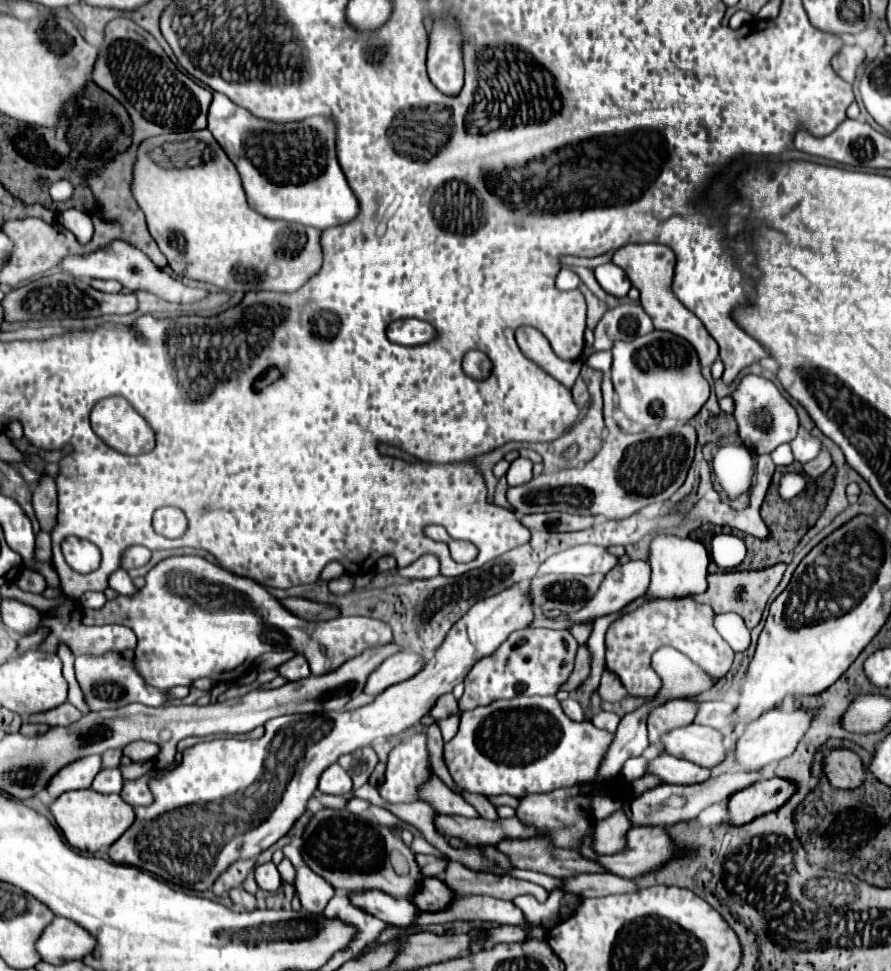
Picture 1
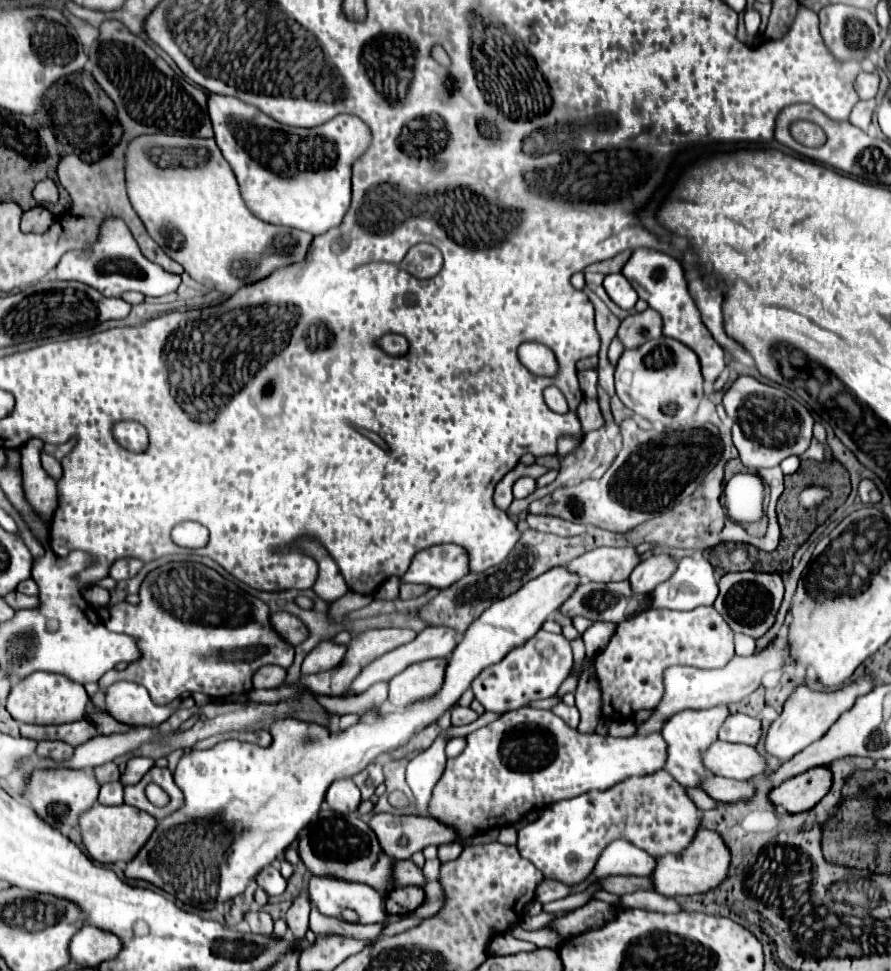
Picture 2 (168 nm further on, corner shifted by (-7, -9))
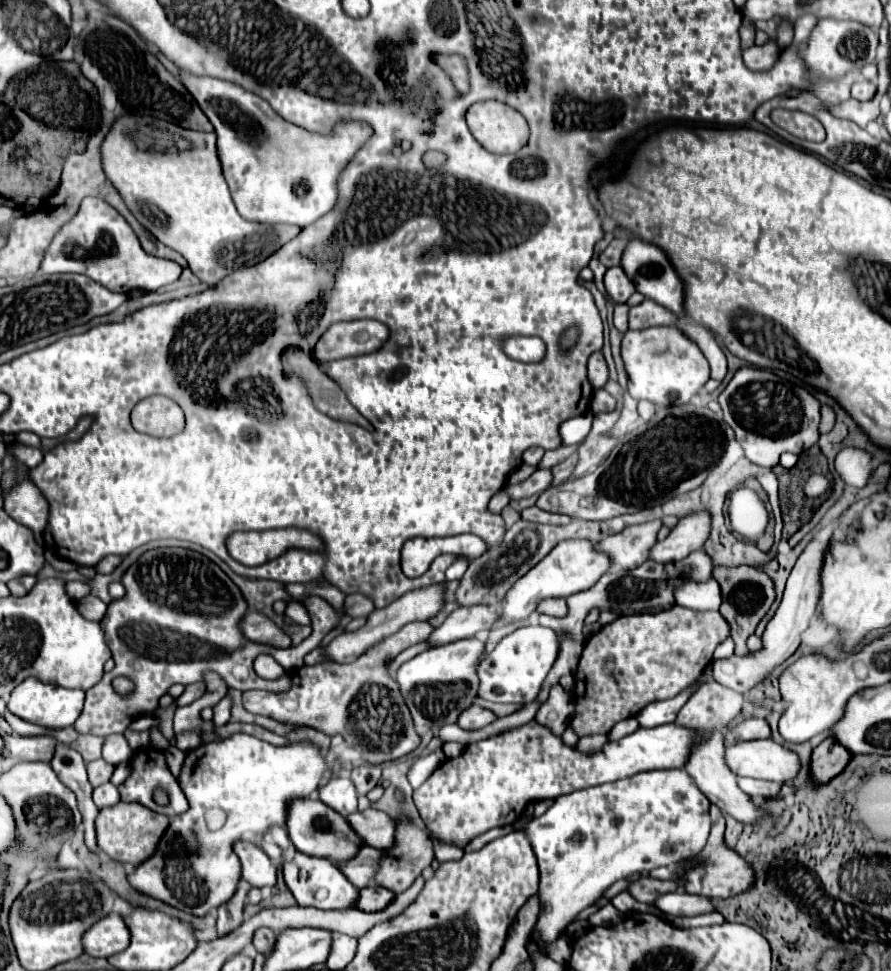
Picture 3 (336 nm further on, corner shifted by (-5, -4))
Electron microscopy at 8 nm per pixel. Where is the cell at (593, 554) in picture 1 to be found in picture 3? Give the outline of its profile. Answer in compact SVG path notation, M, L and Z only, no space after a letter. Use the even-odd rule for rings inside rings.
M650 521L642 525L626 527L618 535L610 535L596 543L596 551L606 555L612 567L636 569L648 559L648 551L656 543L656 533L660 531L660 521Z

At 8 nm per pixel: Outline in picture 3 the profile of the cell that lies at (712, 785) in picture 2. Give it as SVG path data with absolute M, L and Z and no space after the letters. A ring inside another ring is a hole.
M738 777L738 787L744 793L750 793L752 799L764 799L770 795L776 795L780 791L780 783L774 781L762 781L762 779L746 779L746 777Z

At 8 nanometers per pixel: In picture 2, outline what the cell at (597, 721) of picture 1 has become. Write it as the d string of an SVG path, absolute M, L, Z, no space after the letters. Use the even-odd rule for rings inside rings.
M626 718L626 720L616 720L610 724L608 728L610 736L634 736L636 734L636 724L634 720Z

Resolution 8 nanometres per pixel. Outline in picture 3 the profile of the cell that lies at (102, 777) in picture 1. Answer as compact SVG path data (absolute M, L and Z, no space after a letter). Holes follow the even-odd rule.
M110 781L104 783L104 785L100 785L100 787L96 787L92 797L94 797L94 803L98 805L98 809L102 809L102 807L112 807L112 805L116 805L116 803L120 801L118 787L112 785Z

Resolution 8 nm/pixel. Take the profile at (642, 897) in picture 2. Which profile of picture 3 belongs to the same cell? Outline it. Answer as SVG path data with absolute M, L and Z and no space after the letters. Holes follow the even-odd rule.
M674 891L656 897L654 907L658 907L666 915L698 915L698 913L708 913L714 911L714 905L706 897Z

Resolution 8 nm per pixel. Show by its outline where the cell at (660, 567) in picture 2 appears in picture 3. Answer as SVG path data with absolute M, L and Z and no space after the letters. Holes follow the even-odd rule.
M696 513L692 517L684 517L670 531L664 541L658 541L650 549L650 561L654 563L674 563L686 559L690 553L702 549L702 541L706 541L710 533L710 517L706 513Z

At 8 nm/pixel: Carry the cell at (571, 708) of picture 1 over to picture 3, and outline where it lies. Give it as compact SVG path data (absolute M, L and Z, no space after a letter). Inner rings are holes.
M560 685L550 689L550 697L536 713L536 719L542 721L542 725L550 725L550 729L554 729L554 733L558 735L562 735L564 729L572 723L572 717L574 717L572 695L566 693Z

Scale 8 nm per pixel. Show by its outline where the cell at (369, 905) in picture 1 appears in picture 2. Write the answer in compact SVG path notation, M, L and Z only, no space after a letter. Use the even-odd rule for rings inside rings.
M310 876L308 896L310 904L324 916L342 918L342 912L350 908L358 914L360 924L382 922L388 918L384 898L368 884L344 882L334 876Z

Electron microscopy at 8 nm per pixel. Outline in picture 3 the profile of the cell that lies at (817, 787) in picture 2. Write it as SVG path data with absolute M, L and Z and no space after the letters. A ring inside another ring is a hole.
M826 737L810 757L810 781L814 785L826 785L830 779L834 779L846 763L850 761L850 753L838 745L832 737Z

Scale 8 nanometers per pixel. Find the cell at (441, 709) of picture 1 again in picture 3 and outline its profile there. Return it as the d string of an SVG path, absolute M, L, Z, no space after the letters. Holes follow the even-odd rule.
M470 705L468 709L464 709L458 715L458 725L462 729L480 729L484 725L488 725L490 721L494 721L496 715L488 709L482 709L480 705Z

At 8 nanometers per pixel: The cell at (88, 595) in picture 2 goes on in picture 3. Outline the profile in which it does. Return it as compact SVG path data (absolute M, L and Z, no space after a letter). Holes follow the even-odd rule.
M68 581L68 583L66 583L66 593L68 593L74 601L78 601L78 599L90 595L90 585L88 585L88 581Z

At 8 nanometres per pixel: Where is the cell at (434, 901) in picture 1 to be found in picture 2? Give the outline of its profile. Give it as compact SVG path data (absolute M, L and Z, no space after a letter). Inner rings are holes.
M404 886L394 888L384 896L384 904L388 914L406 914L414 908L418 908L424 900L424 892L418 886Z

